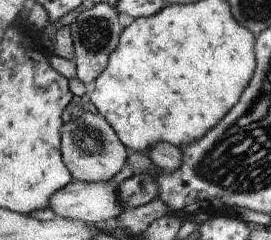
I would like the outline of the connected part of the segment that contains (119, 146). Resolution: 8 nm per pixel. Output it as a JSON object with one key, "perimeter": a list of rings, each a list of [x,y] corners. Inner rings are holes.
{"perimeter":[[[95,110],[82,112],[62,129],[62,157],[73,179],[84,182],[109,182],[123,165],[130,162],[129,149],[122,142],[113,126]]]}

